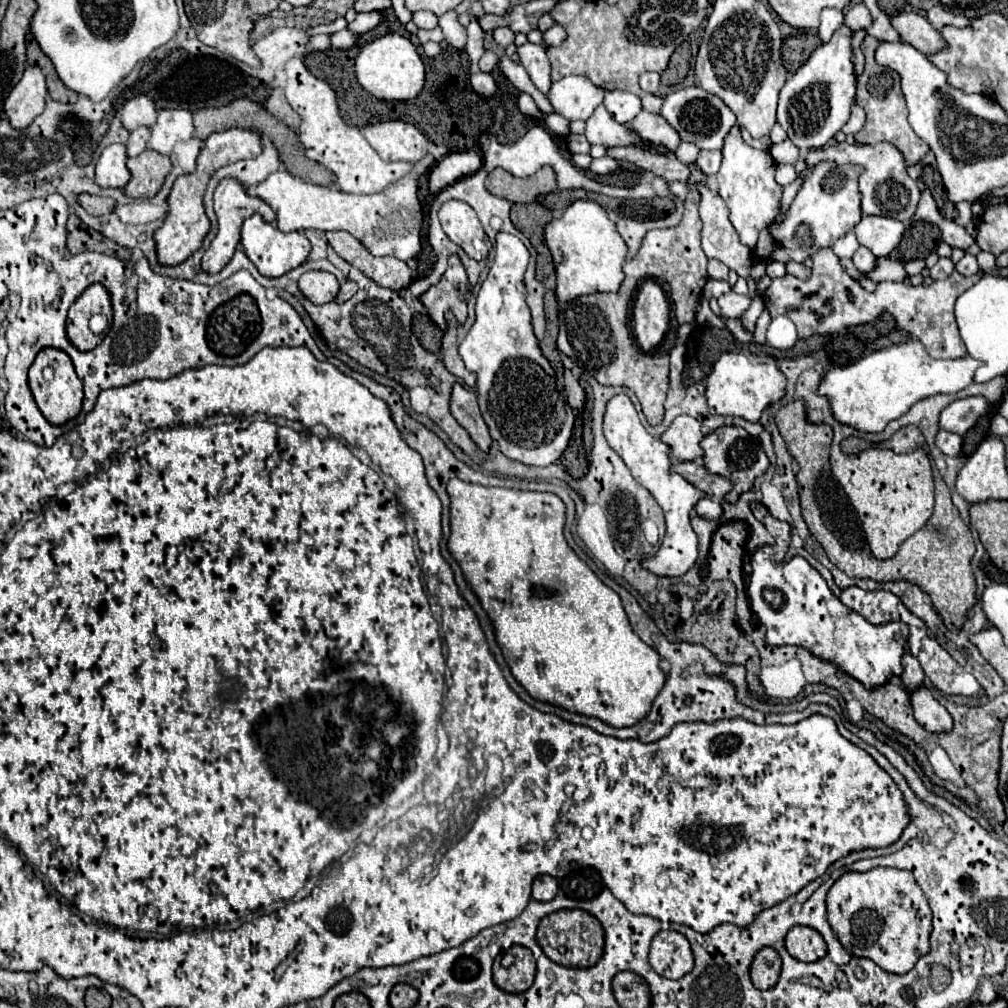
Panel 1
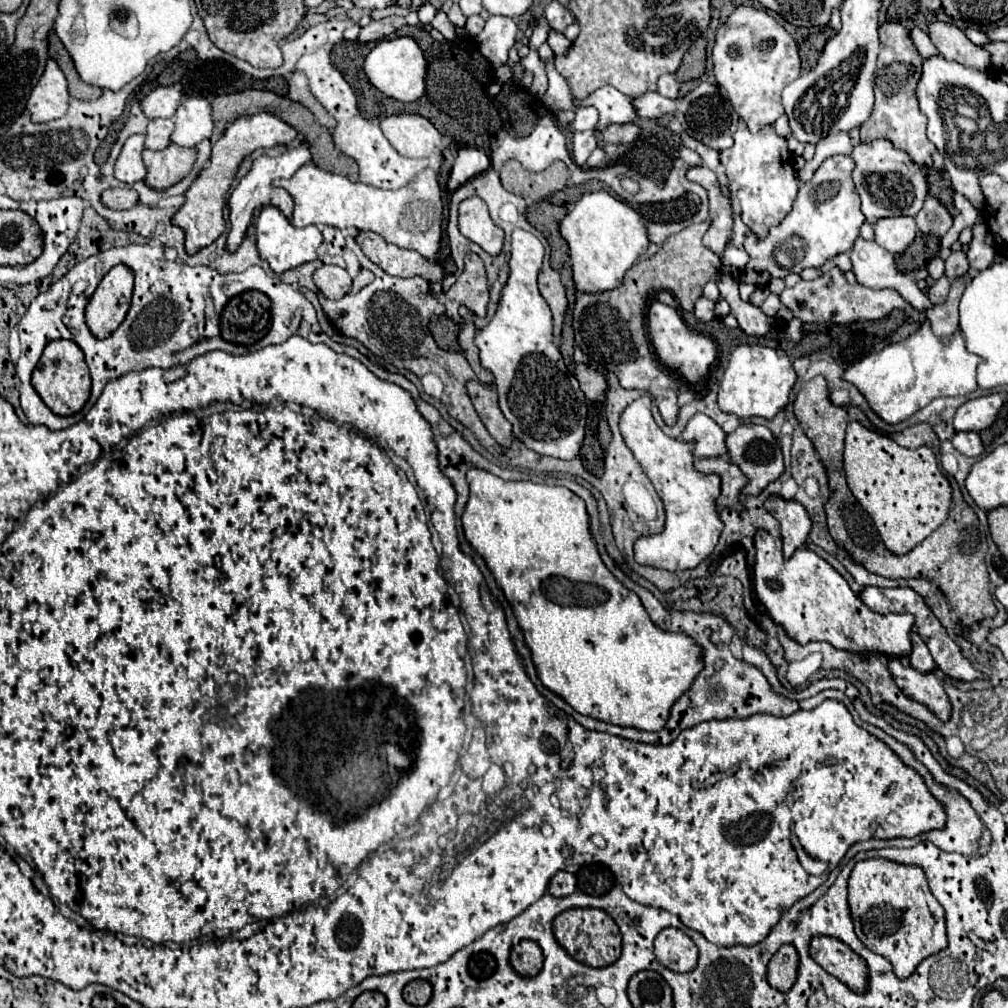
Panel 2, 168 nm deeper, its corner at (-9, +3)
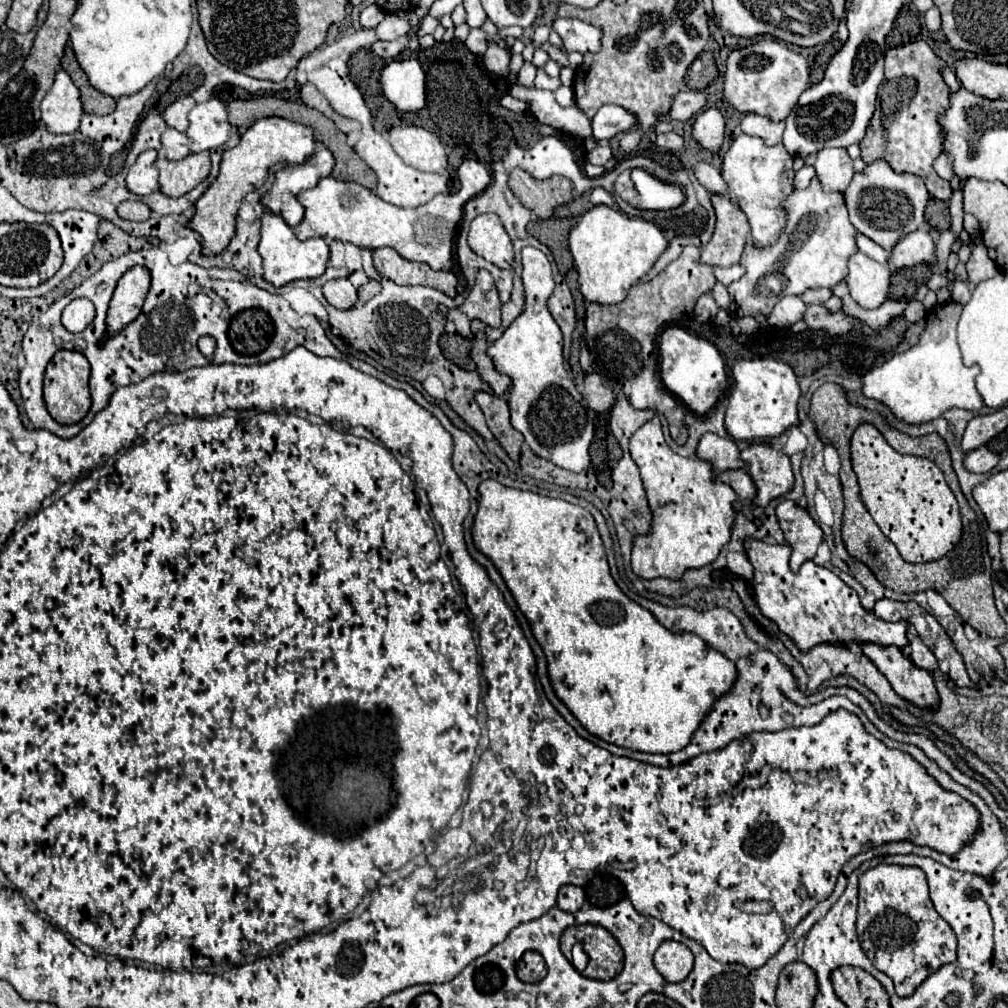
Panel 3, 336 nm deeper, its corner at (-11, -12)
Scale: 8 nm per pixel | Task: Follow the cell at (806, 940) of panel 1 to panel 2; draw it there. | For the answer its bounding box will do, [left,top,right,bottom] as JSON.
[811,935,867,993]

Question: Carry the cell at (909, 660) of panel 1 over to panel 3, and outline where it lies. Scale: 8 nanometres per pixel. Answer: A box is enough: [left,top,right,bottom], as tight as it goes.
[907,626,937,672]

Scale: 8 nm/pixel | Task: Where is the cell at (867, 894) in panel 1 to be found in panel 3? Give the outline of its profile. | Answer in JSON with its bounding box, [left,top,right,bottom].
[857,864,957,996]

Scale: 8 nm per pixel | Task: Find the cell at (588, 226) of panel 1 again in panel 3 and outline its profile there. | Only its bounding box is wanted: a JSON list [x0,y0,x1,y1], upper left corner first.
[569,204,667,304]

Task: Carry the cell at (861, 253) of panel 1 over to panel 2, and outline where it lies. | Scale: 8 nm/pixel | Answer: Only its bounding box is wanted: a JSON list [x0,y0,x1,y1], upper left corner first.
[851,237,931,309]

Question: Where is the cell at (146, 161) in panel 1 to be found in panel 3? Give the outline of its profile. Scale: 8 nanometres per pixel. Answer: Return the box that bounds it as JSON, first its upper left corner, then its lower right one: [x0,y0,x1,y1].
[155,150,211,196]

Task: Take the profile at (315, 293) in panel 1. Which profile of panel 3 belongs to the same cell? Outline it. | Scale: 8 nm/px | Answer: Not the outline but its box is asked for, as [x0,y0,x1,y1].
[323,278,357,310]

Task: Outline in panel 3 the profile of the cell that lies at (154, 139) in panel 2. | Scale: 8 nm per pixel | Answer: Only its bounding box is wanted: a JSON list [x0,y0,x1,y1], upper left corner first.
[161,128,189,160]

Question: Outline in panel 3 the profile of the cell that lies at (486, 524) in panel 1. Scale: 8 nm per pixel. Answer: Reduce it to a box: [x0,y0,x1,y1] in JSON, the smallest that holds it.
[473,480,737,754]

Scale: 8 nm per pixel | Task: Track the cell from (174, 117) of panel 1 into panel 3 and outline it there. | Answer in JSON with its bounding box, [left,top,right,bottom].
[187,98,231,152]

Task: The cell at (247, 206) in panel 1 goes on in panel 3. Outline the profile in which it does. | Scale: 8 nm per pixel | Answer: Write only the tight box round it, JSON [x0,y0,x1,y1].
[263,146,333,228]

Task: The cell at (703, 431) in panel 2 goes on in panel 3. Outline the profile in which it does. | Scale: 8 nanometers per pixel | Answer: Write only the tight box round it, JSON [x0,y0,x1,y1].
[697,434,747,470]

